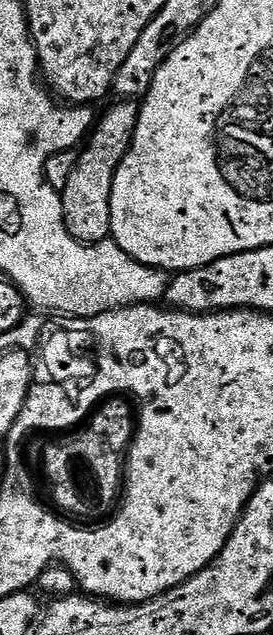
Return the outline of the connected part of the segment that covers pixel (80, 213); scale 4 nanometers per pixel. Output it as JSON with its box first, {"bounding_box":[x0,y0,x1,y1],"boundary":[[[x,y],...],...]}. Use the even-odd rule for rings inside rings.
{"bounding_box":[61,99,140,245],"boundary":[[[119,99],[104,115],[98,116],[93,130],[88,134],[79,151],[77,169],[69,177],[69,185],[61,193],[63,201],[63,223],[78,243],[94,245],[111,239],[111,198],[113,177],[125,153],[129,153],[137,129],[140,104],[133,99]]]}

